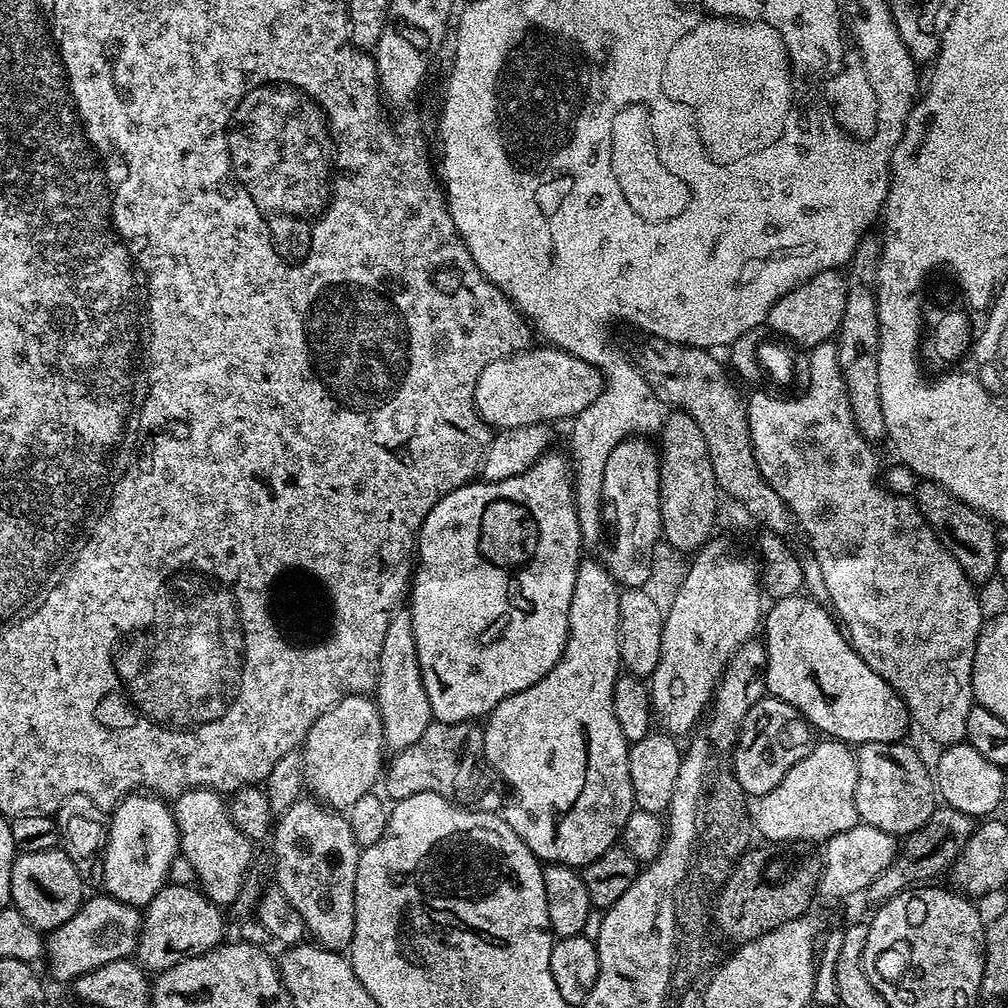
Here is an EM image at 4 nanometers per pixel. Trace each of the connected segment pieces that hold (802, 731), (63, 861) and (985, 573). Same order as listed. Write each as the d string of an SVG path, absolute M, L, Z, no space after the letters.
M771 694L760 697L746 714L740 725L738 739L734 745L736 757L730 760L731 770L748 798L759 798L770 794L790 774L790 770L818 742L818 733L811 722L794 706L782 702Z
M63 847L50 850L20 852L10 870L11 907L18 909L22 918L38 929L51 930L62 926L86 899L86 885L78 878L74 862L66 855Z
M927 478L921 479L919 483L916 492L914 491L914 499L920 508L921 514L942 542L942 546L946 546L946 550L950 550L950 554L954 554L954 562L958 562L958 566L962 566L962 570L972 579L972 583L983 586L988 579L993 579L996 576L998 554L1001 550L999 542L996 541L996 524L985 516L981 509L972 508L966 500L960 500L953 492L946 490L944 485L936 484L933 480Z

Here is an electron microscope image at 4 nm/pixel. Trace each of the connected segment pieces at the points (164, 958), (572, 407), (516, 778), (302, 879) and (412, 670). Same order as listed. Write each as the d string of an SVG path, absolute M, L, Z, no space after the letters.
M165 884L143 909L140 937L136 943L134 959L145 972L159 974L178 966L186 958L206 954L225 943L224 916L221 905L212 903L196 886Z
M533 346L525 351L504 356L501 360L490 362L476 383L476 412L481 420L493 429L501 430L527 424L551 425L552 420L571 421L586 410L602 394L606 386L604 376L597 365L586 362L582 356L570 354L565 349L551 346Z
M581 559L576 577L574 578L574 594L570 602L570 614L568 615L568 637L566 646L562 650L562 658L534 686L530 686L521 692L515 692L508 696L494 710L488 713L484 729L484 756L488 759L497 776L504 781L510 789L510 796L516 801L509 803L503 809L502 815L508 821L509 826L526 842L526 846L535 854L536 859L550 864L569 864L571 868L577 870L583 869L585 864L594 862L606 850L610 850L621 839L626 818L634 810L634 801L632 799L632 787L630 786L630 766L628 765L628 750L630 742L622 734L622 726L618 726L618 718L614 718L614 686L616 679L622 675L622 665L620 663L620 635L618 634L618 602L620 601L621 589L618 587L616 579L611 576L599 559L588 560Z
M315 798L298 799L290 810L286 810L286 814L275 821L271 844L272 852L276 855L275 887L280 888L282 894L290 898L290 906L298 910L307 935L319 947L329 948L331 952L347 949L354 934L354 882L362 851L354 842L347 815L321 804Z
M411 611L393 612L390 626L386 626L386 636L382 638L382 654L374 699L382 718L384 743L393 753L398 753L406 746L418 742L418 738L426 734L426 726L434 722L430 710L430 698L426 698L426 686L422 686Z

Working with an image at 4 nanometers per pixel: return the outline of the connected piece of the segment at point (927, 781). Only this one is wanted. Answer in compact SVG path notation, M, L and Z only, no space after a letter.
M870 742L855 749L858 766L856 809L861 821L897 838L918 830L938 806L933 773L908 742Z

